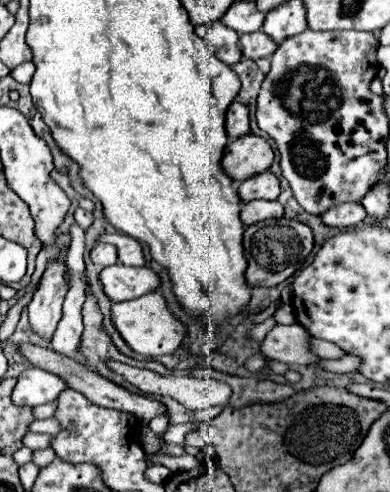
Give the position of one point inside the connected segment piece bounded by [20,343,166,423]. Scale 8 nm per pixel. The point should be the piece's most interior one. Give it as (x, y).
(103, 392)

